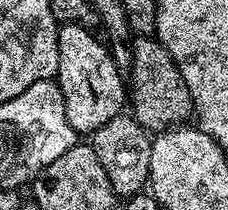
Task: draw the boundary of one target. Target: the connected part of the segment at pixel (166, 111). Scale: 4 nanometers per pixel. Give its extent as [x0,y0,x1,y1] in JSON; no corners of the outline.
[127,37,194,133]

